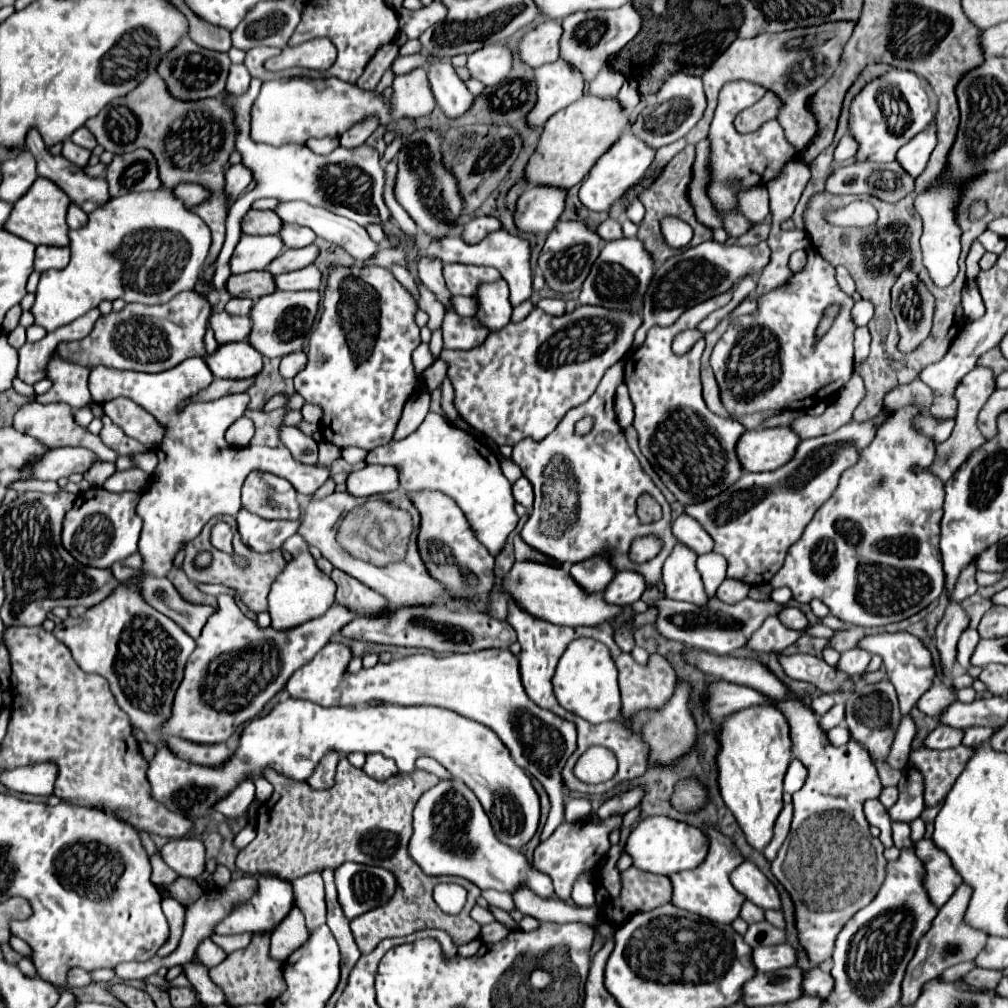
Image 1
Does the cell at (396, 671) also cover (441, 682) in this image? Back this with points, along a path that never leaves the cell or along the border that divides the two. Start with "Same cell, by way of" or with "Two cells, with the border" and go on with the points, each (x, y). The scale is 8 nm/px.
Same cell, by way of (418, 675)

